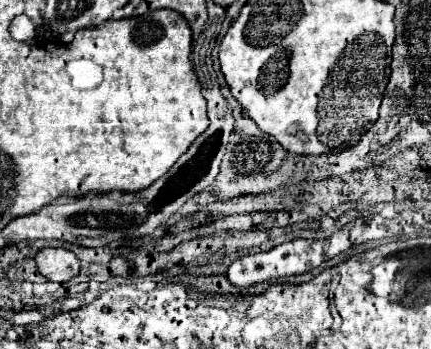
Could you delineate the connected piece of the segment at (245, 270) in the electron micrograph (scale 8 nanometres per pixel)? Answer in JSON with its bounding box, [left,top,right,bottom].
[227,221,369,289]

